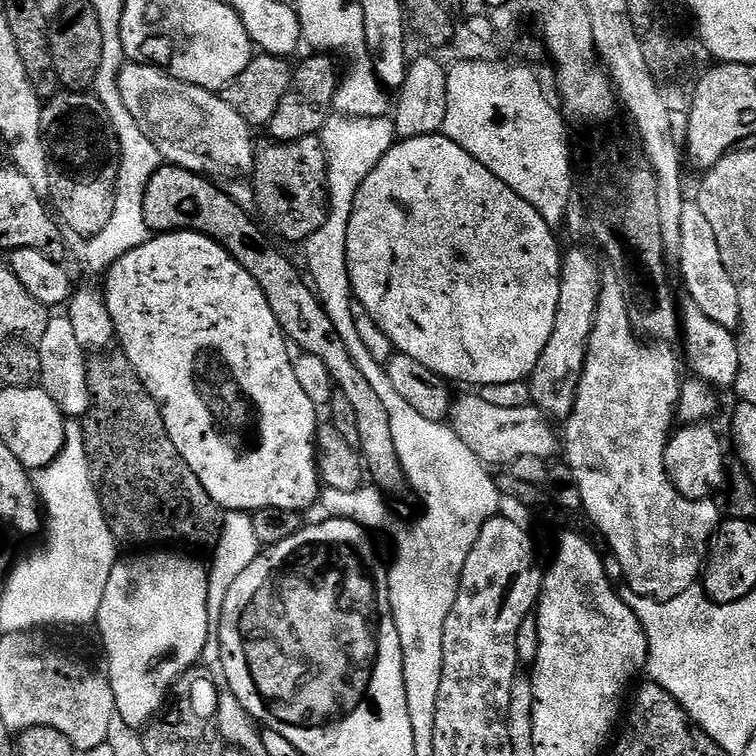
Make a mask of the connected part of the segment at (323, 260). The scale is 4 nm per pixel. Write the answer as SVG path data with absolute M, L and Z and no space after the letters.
M337 112L328 117L318 135L323 142L327 158L329 213L322 227L305 241L306 264L309 272L307 275L313 282L315 293L332 324L336 326L341 321L350 325L355 321L351 310L354 308L353 294L346 254L350 216L362 182L397 143L398 135L395 121L391 117L358 118L342 116Z

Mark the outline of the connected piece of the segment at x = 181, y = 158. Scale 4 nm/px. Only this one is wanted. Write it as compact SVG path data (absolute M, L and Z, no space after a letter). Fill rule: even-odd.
M143 62L135 63L125 63L120 72L119 92L122 102L133 115L136 125L145 132L169 165L185 168L188 172L199 172L209 178L232 178L255 169L258 144L252 141L253 129L242 118L242 114L238 114L238 110L226 103L223 95L182 82L165 69Z

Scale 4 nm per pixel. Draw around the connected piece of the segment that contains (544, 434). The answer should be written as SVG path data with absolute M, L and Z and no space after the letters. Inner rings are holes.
M479 394L473 396L457 395L452 402L450 426L466 442L469 450L474 450L476 457L485 466L504 464L510 466L516 459L526 455L537 455L548 460L558 452L558 432L551 428L549 417L535 406L522 409L503 409L492 406Z

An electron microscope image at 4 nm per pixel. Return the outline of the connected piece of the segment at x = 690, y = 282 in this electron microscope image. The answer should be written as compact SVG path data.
M696 202L685 203L682 210L682 246L678 267L680 276L684 279L684 288L688 291L687 299L696 304L698 310L702 310L706 318L710 318L710 322L718 322L718 326L723 328L739 329L738 290L722 262L718 238L714 238L714 229Z

